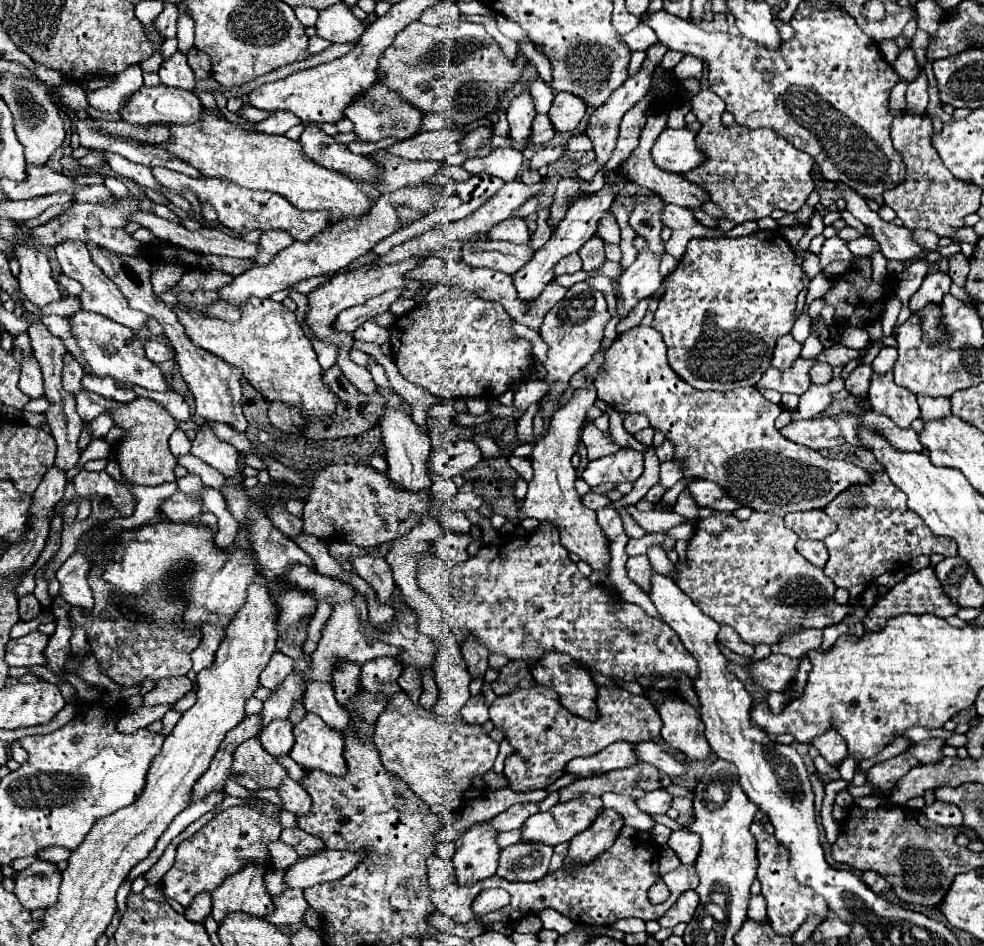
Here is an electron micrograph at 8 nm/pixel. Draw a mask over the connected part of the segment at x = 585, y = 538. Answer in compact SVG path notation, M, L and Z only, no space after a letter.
M601 345L601 349L595 351L595 357L591 357L591 361L581 369L585 373L585 387L573 389L573 395L567 403L563 403L549 427L547 433L537 439L533 443L533 453L531 453L531 463L533 463L533 479L529 481L529 491L525 497L525 505L523 505L523 513L525 517L535 517L537 521L553 521L559 529L561 535L561 543L571 551L577 553L583 561L587 561L595 571L601 571L605 567L609 567L609 545L607 545L607 537L601 531L597 519L595 519L595 511L583 507L581 497L575 491L575 469L571 465L571 457L579 447L581 441L581 429L587 417L587 411L595 405L597 401L597 393L595 393L595 377L599 373L603 373L603 361L605 361L605 353L607 347Z

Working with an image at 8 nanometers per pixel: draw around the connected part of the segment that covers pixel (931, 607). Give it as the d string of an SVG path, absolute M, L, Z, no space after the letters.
M933 567L927 569L919 569L915 573L911 573L907 579L903 579L901 583L897 583L893 589L889 589L885 595L879 595L875 599L875 605L867 611L867 617L863 619L863 625L867 631L877 631L885 625L885 621L889 617L897 617L903 613L911 613L911 615L923 615L923 613L931 613L937 617L951 617L957 613L957 605L943 593L941 583L937 581Z

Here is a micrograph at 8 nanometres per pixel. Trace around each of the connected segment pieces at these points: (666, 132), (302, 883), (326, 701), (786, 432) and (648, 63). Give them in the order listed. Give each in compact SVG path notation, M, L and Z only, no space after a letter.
M663 129L651 149L653 161L663 171L687 173L695 169L703 157L695 147L695 133L689 129Z
M321 851L311 857L299 859L291 865L285 873L285 883L289 887L307 889L323 881L343 879L351 869L355 869L357 861L365 857L365 851L351 853L351 851Z
M309 681L305 689L305 709L309 713L319 715L331 729L339 731L345 737L345 731L351 725L351 713L341 707L335 699L335 691L327 683Z
M831 417L809 419L809 421L791 421L789 425L785 425L781 429L781 435L787 437L789 441L793 441L793 443L807 445L815 451L833 449L833 447L845 443L837 423Z
M657 43L657 45L651 45L651 47L647 49L647 59L645 59L645 63L643 63L641 73L637 73L635 77L629 77L619 89L615 89L615 91L611 93L611 97L605 101L605 105L601 105L599 109L595 109L595 111L591 113L591 117L589 117L589 121L587 121L587 127L585 127L585 135L593 141L593 151L595 151L597 159L595 159L595 163L591 163L591 165L577 167L579 179L593 179L593 175L609 161L609 157L611 157L611 153L613 153L613 149L615 149L615 143L617 143L619 123L621 123L623 115L625 115L639 99L643 99L645 93L651 89L651 73L655 71L655 65L661 61L661 57L665 55L665 51L667 51L665 45L659 45L659 43Z

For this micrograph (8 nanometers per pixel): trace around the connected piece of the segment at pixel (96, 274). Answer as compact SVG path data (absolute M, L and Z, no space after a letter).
M63 241L63 245L55 247L55 253L57 253L57 261L61 265L61 271L67 277L71 277L71 279L75 279L83 285L83 291L79 293L79 299L81 299L81 305L83 305L85 311L101 313L101 315L109 317L111 321L117 321L117 323L121 323L121 325L125 325L133 331L147 329L149 315L139 313L139 311L135 311L127 305L127 299L121 295L117 285L105 273L101 273L101 269L91 261L91 255L87 253L87 247L85 247L83 241Z

